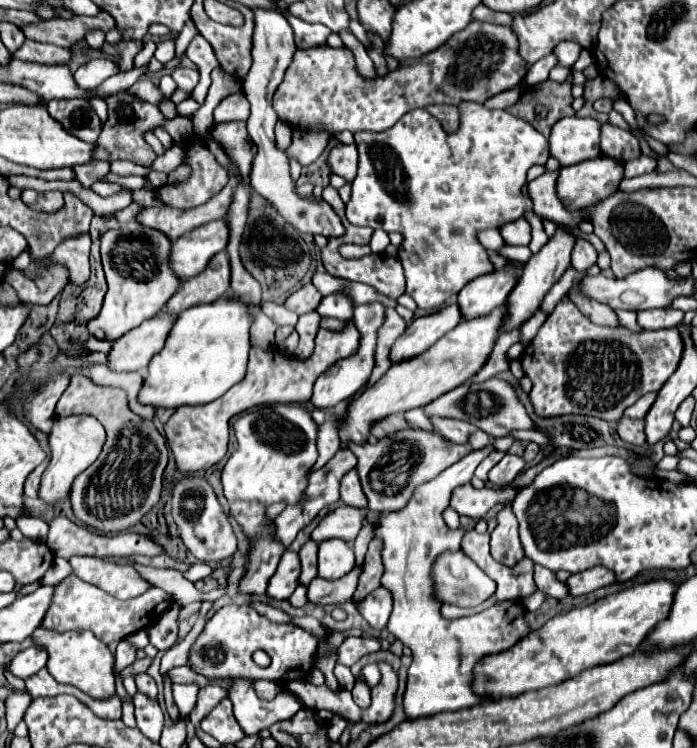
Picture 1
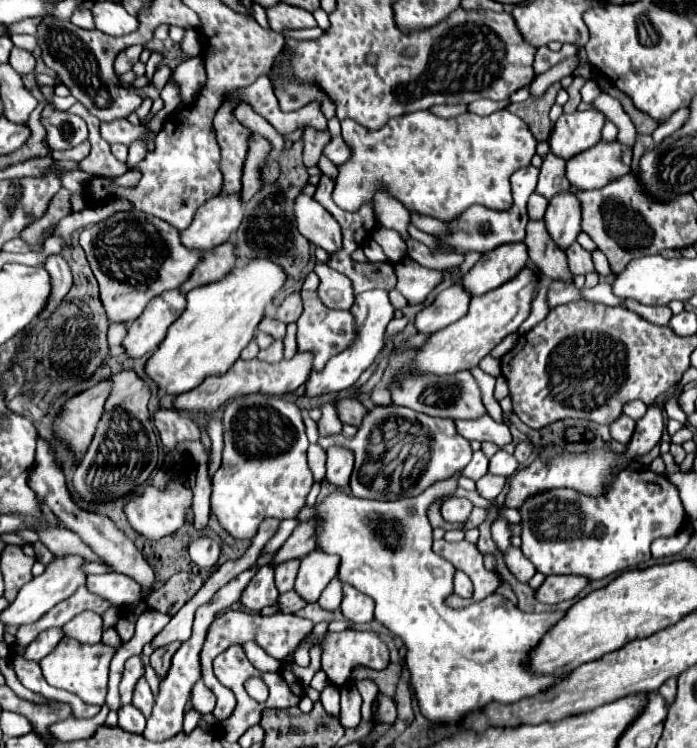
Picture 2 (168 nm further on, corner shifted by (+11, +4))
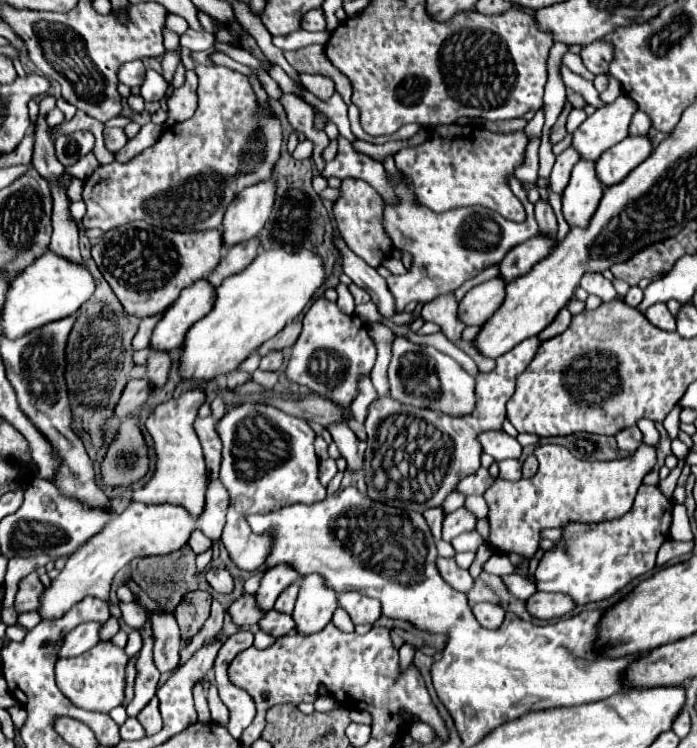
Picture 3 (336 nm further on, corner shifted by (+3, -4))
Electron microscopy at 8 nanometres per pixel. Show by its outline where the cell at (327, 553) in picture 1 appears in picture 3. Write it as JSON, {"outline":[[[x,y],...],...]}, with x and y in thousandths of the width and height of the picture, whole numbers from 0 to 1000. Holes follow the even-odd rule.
{"outline":[[[446,767],[435,773],[429,799],[420,816],[420,832],[429,850],[455,848],[472,832],[478,818],[484,816],[484,797],[475,786],[466,783],[463,773]]]}

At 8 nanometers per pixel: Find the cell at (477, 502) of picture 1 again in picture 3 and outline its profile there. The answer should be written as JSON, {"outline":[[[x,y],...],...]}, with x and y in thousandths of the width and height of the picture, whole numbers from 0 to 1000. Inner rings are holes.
{"outline":[[[659,679],[659,682],[638,690],[638,695],[636,695],[636,722],[647,725],[653,717],[673,711],[673,709],[681,709],[681,701],[684,701],[684,693],[673,682]]]}

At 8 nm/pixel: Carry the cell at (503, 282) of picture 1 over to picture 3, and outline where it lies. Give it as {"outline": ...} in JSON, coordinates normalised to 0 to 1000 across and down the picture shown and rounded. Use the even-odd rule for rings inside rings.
{"outline":[[[768,313],[765,318],[759,318],[759,324],[750,324],[747,329],[730,334],[730,340],[716,353],[719,358],[716,369],[733,377],[736,372],[756,366],[756,361],[762,361],[765,353],[782,345],[791,334],[793,334],[793,324],[788,324],[788,318],[782,318],[779,313]]]}

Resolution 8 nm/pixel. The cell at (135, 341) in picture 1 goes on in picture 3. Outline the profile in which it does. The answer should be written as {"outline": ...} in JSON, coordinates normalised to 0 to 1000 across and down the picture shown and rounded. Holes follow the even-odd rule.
{"outline":[[[294,374],[277,377],[277,382],[265,385],[254,404],[234,417],[231,430],[220,441],[217,465],[220,468],[251,468],[263,463],[263,452],[268,441],[300,414],[306,414],[308,385]]]}

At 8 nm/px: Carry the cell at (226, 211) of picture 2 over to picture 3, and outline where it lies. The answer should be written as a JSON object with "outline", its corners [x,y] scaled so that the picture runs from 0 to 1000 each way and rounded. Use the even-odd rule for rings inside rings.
{"outline":[[[392,238],[346,254],[346,259],[340,259],[323,283],[317,302],[320,324],[326,329],[334,329],[366,318],[374,310],[374,302],[380,302],[386,294],[395,262],[397,241]]]}

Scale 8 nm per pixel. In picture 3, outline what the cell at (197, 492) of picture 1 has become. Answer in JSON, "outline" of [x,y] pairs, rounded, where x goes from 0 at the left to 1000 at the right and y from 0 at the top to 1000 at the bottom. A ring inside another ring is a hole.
{"outline":[[[311,759],[311,762],[297,762],[297,778],[303,781],[303,786],[314,794],[331,794],[334,791],[334,773],[323,759]]]}

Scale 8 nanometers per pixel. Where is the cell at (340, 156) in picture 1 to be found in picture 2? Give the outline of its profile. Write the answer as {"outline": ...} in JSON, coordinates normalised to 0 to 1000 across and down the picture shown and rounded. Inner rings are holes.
{"outline":[[[438,171],[435,174],[435,187],[438,187],[438,201],[435,201],[435,217],[438,222],[452,222],[461,209],[463,209],[463,198],[472,193],[475,182],[472,176],[458,176],[458,174],[449,174],[449,171]]]}

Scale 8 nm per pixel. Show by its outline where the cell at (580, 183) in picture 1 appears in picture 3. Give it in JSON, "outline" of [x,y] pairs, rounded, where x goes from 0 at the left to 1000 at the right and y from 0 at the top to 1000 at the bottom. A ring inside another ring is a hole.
{"outline":[[[902,182],[897,190],[879,195],[857,214],[857,233],[865,249],[891,243],[908,225],[931,211],[937,195],[928,182]]]}

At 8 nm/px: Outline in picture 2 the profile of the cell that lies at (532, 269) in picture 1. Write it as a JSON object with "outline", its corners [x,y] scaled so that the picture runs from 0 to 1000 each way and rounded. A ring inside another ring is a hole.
{"outline":[[[805,257],[799,259],[791,270],[788,278],[782,283],[782,305],[791,316],[791,321],[805,332],[816,332],[828,313],[834,310],[834,275],[831,267],[816,259],[816,257]]]}

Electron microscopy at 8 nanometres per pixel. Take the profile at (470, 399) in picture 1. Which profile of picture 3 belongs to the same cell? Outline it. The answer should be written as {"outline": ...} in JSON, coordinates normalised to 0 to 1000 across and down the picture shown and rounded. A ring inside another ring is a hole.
{"outline":[[[567,452],[558,484],[558,529],[575,540],[621,545],[650,556],[676,553],[681,545],[681,508],[647,476],[621,463],[601,463],[581,452]]]}

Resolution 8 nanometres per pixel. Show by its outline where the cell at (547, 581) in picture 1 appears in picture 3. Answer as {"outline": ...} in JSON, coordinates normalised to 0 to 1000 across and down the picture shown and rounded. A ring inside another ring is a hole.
{"outline":[[[799,594],[770,596],[765,607],[773,615],[773,628],[765,639],[745,642],[745,644],[730,644],[730,642],[713,639],[707,644],[707,650],[693,660],[693,666],[704,682],[704,690],[699,690],[702,693],[702,730],[710,733],[713,738],[722,738],[722,741],[739,738],[747,743],[765,743],[768,735],[773,733],[776,711],[785,706],[808,706],[811,701],[822,701],[822,698],[857,701],[857,698],[879,695],[879,693],[900,687],[900,682],[908,676],[911,660],[914,660],[925,634],[931,634],[937,628],[940,615],[943,615],[940,599],[934,599],[928,594],[920,594],[908,610],[900,610],[894,615],[877,615],[877,618],[828,615],[825,610],[819,610],[816,602],[811,602],[811,596],[799,596]]]}

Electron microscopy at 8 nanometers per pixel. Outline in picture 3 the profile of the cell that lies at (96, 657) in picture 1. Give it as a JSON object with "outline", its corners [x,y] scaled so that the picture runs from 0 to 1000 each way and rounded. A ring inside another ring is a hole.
{"outline":[[[142,858],[133,864],[133,869],[113,874],[110,880],[85,880],[79,888],[82,901],[82,917],[88,925],[113,947],[119,949],[139,949],[139,952],[156,952],[165,944],[176,941],[179,933],[179,890],[185,885],[185,877],[176,866],[165,864],[162,858]]]}

